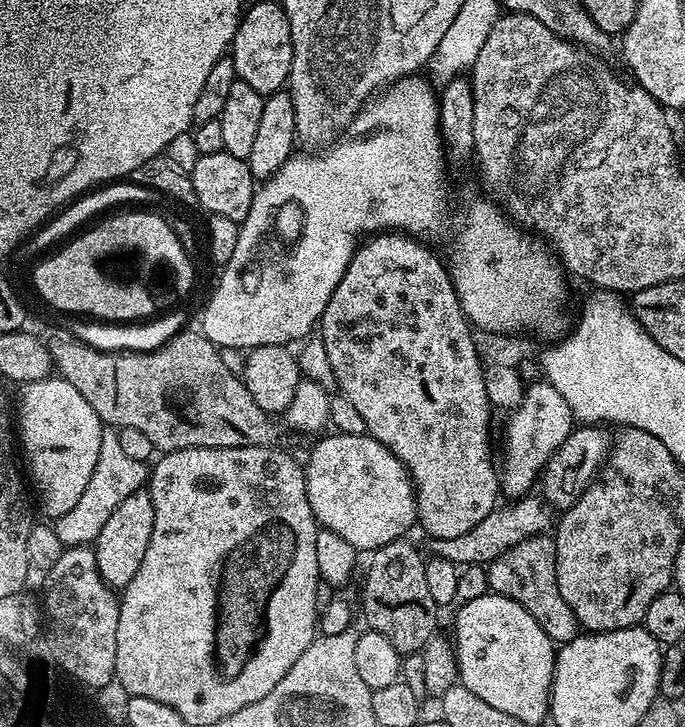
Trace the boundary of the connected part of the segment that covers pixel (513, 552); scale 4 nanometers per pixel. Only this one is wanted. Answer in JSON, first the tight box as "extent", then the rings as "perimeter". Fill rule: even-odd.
{"extent":[486,535,582,644],"perimeter":[[[551,535],[531,536],[518,542],[518,546],[510,546],[510,550],[492,561],[486,569],[489,589],[497,596],[518,602],[518,606],[522,606],[522,610],[526,610],[526,614],[530,614],[530,618],[534,618],[534,622],[546,630],[553,644],[569,644],[575,636],[581,635],[582,629],[574,610],[566,606],[562,590],[558,590],[556,542]]]}

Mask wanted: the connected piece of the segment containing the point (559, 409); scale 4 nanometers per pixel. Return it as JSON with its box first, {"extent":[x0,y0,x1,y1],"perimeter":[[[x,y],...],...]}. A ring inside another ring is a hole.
{"extent":[500,380,576,500],"perimeter":[[[545,380],[531,381],[525,387],[517,408],[510,415],[504,440],[504,460],[500,462],[500,486],[501,493],[513,500],[533,491],[534,482],[539,481],[553,453],[572,433],[576,419],[566,398]]]}

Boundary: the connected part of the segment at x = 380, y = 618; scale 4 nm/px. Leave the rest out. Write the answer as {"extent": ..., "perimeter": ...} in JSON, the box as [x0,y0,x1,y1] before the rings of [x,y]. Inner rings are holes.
{"extent":[362,538,438,656],"perimeter":[[[401,538],[375,549],[362,586],[362,610],[371,631],[385,634],[402,656],[419,653],[435,635],[438,605],[427,587],[425,566],[419,550]]]}

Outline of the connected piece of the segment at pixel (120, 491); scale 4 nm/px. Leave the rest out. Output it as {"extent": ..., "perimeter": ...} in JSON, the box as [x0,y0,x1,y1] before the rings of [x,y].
{"extent":[54,426,149,548],"perimeter":[[[111,426],[105,427],[102,434],[102,447],[98,449],[98,462],[94,466],[94,474],[90,474],[90,482],[87,484],[82,498],[78,498],[78,503],[54,522],[58,542],[62,542],[69,548],[91,545],[98,538],[102,526],[106,526],[110,514],[114,514],[114,509],[125,498],[130,498],[130,494],[134,494],[138,489],[145,487],[149,480],[149,465],[130,458],[121,449],[117,429]]]}

